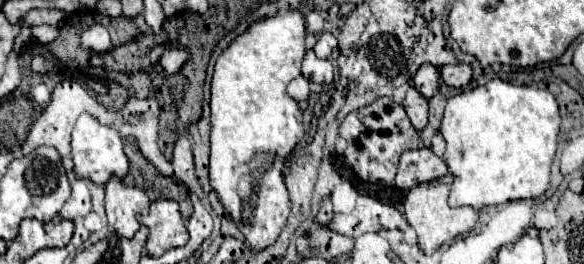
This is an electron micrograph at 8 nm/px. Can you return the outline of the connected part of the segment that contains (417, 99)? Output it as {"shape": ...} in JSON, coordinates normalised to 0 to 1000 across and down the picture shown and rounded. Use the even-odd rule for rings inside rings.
{"shape":[[[707,326],[693,356],[690,409],[697,417],[697,432],[700,432],[704,470],[711,477],[711,492],[721,500],[731,477],[731,379]]]}

